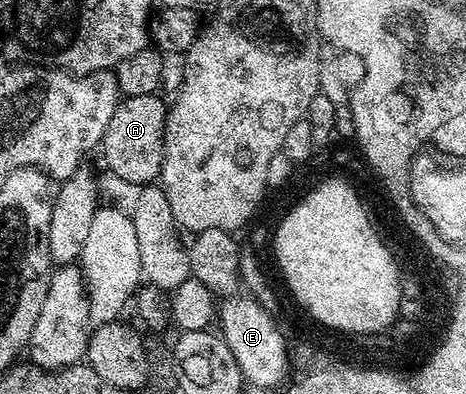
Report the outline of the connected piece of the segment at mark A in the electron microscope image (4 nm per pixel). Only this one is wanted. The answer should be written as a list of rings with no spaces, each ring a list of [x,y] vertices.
[[[159,94],[146,97],[124,97],[116,104],[114,117],[106,125],[102,144],[104,159],[108,167],[124,183],[137,185],[155,184],[164,168],[164,138],[168,120],[167,102],[160,100]]]

